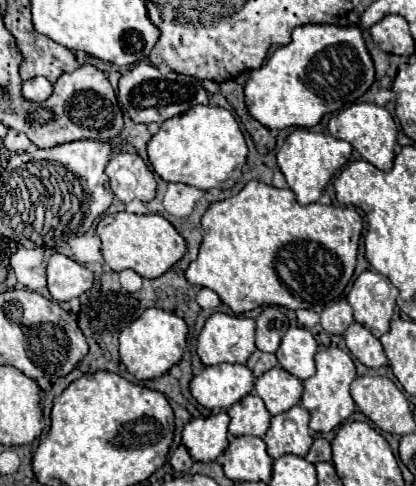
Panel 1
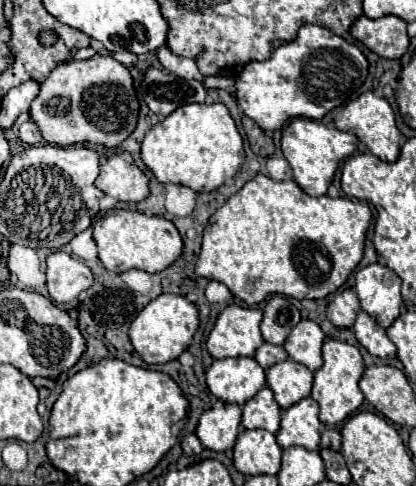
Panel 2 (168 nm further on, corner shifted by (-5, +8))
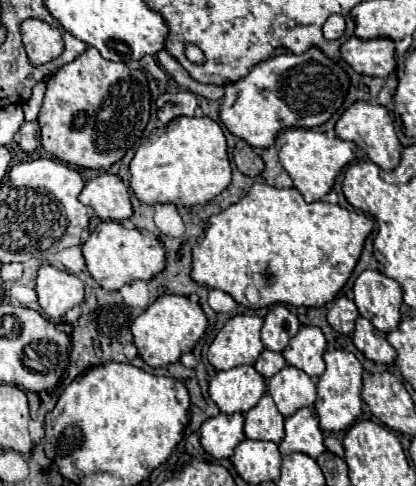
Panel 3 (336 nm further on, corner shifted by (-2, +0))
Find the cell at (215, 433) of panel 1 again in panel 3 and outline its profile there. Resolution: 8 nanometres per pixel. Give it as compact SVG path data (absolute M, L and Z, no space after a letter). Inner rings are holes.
M218 414L214 418L208 418L200 426L200 444L214 458L230 458L234 454L234 448L244 440L242 426L244 426L242 414Z

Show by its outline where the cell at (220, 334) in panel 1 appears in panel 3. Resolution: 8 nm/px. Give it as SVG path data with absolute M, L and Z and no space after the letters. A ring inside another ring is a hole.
M234 316L216 334L208 348L208 362L216 370L230 370L240 364L254 364L264 350L260 342L262 318L258 316Z

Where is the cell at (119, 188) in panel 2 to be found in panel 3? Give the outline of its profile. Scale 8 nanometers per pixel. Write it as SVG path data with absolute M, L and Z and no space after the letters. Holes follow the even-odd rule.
M102 172L100 176L88 180L78 198L102 220L128 220L134 214L128 186L118 174Z

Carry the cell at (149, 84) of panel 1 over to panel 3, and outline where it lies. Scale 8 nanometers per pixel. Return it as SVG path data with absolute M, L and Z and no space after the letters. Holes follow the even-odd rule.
M188 90L160 94L156 100L158 120L168 124L172 118L178 118L178 116L194 116L196 106L198 106L198 98Z

